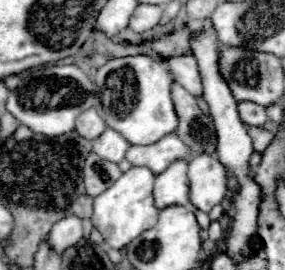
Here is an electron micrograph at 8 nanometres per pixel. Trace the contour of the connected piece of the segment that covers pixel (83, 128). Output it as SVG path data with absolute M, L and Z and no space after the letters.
M88 108L86 112L82 112L82 116L78 116L78 124L76 124L76 132L88 140L98 138L102 132L106 130L106 122L100 118L100 114L96 112L96 108Z

